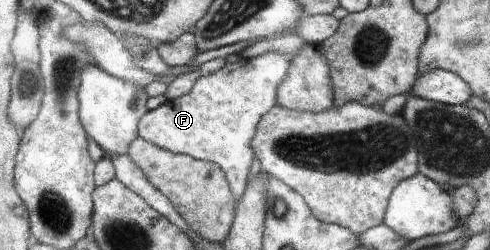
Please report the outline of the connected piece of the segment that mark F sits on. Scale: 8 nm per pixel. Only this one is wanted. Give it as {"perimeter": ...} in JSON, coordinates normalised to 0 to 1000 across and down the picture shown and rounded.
{"perimeter":[[[555,200],[516,232],[490,228],[476,256],[400,320],[388,372],[343,396],[284,492],[284,548],[351,612],[437,648],[453,672],[486,804],[504,756],[520,620],[516,540],[533,476],[565,420],[569,344],[594,276],[594,220]]]}

